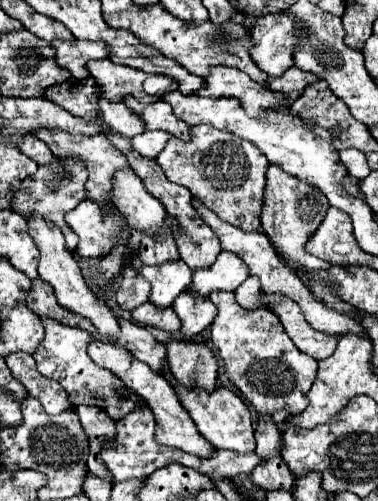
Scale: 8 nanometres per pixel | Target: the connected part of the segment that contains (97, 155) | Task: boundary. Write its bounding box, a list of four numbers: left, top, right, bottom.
[34,130,128,202]

